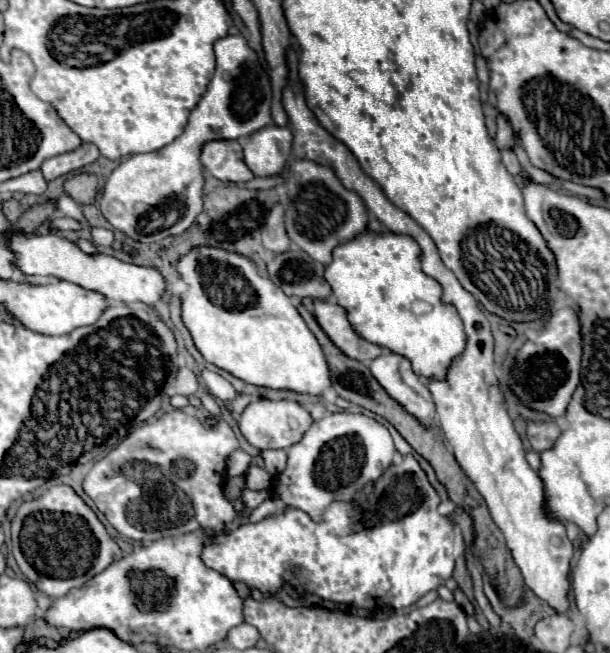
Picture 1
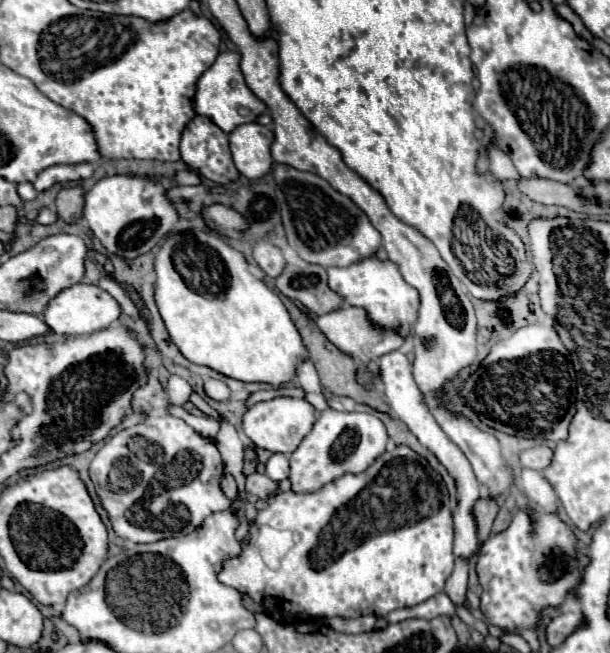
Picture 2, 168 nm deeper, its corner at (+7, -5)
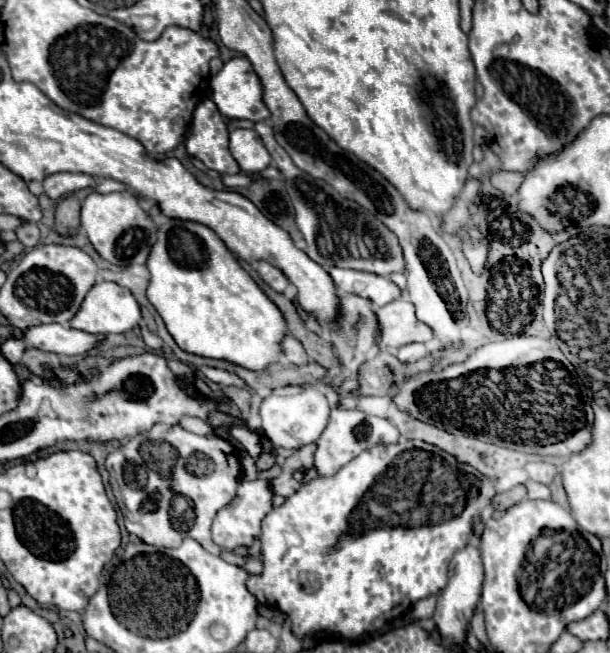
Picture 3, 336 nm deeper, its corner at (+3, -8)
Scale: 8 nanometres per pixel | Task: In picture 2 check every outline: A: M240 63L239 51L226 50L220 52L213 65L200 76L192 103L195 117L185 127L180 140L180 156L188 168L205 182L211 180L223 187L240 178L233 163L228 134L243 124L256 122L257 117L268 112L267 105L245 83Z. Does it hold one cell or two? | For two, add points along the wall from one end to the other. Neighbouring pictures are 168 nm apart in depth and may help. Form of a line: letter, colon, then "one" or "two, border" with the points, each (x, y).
A: two, border (195, 115), (202, 115), (210, 119), (227, 135)

